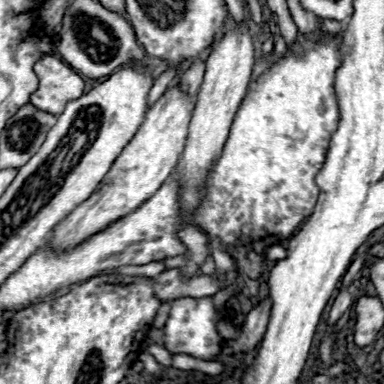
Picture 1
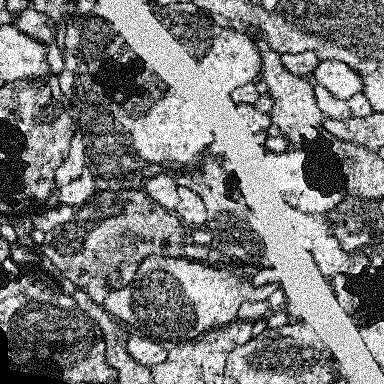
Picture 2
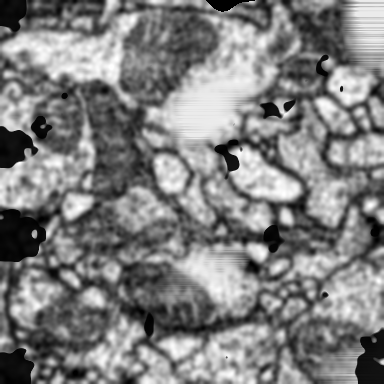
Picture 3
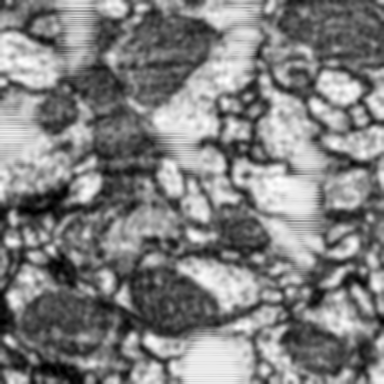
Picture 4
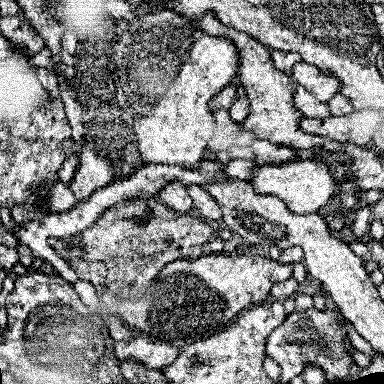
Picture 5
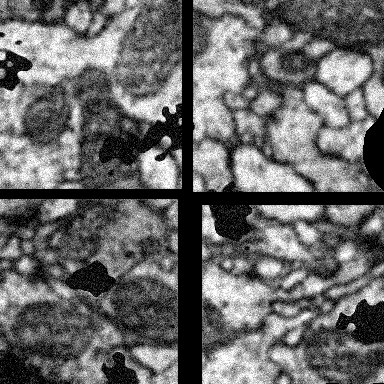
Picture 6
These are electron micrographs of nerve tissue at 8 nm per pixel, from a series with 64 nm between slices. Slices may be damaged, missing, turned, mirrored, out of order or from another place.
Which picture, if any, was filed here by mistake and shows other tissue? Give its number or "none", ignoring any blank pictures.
1

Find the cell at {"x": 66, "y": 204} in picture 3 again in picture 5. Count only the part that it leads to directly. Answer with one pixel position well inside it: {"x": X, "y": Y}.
{"x": 94, "y": 171}

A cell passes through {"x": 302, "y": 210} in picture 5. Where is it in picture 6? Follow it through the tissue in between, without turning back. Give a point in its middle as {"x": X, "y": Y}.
{"x": 271, "y": 185}

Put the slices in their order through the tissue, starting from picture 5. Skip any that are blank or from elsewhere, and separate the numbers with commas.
5, 2, 4, 6, 3

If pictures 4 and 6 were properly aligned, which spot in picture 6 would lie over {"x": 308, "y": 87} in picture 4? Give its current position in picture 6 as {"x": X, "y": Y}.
{"x": 302, "y": 76}

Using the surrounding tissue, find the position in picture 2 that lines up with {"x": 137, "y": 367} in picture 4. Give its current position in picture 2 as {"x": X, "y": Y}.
{"x": 129, "y": 373}

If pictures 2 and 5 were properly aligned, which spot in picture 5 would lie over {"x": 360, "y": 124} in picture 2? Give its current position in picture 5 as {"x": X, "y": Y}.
{"x": 347, "y": 124}

